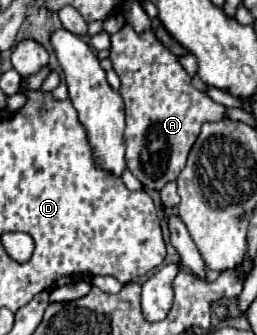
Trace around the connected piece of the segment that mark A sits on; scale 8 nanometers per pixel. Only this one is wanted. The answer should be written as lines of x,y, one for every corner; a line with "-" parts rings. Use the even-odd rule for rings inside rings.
124,24
122,30
110,36
110,60
114,64
116,74
120,76
120,94
126,106
126,164
128,170
144,184
144,188
160,190
166,182
176,180
182,166
186,166
186,158
190,148
194,146
200,128
204,122
218,122
228,118
228,108
224,104
214,102
206,92
200,92
192,86
192,78
186,74
178,56
172,54
152,30
138,34
130,24

